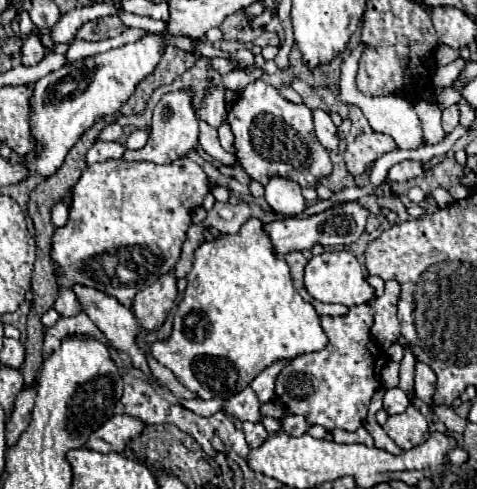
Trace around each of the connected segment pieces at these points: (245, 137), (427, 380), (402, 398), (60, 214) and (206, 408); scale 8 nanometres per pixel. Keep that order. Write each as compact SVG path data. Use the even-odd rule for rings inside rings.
M255 80L245 86L237 102L231 106L227 120L235 134L235 154L239 164L263 186L271 178L281 176L297 182L301 188L313 188L333 170L329 152L321 146L315 134L311 136L311 132L315 132L311 124L311 110L305 104L293 104L285 100L263 80Z
M417 362L417 366L415 366L415 396L419 400L423 400L425 404L429 404L429 408L431 408L433 394L435 394L435 374L429 366L425 366L423 362Z
M389 388L383 398L383 408L387 414L401 414L409 406L409 398L401 388Z
M57 202L57 204L53 206L53 224L55 224L55 226L65 226L67 220L69 220L69 210L67 210L67 206L65 206L63 202Z
M193 398L193 400L179 400L185 408L189 408L191 412L199 414L199 416L211 416L215 412L221 410L223 400L221 398L213 398L213 400L201 400L201 398Z

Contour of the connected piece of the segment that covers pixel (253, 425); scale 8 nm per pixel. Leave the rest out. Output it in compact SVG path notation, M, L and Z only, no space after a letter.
M243 422L243 432L245 432L247 444L251 448L261 446L267 440L267 436L269 436L269 432L263 428L261 422Z

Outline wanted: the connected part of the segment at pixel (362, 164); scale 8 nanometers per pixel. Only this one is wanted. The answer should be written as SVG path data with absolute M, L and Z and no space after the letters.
M379 132L357 134L353 140L349 140L345 148L347 172L353 178L357 178L371 166L371 162L381 158L385 152L393 152L393 150L397 150L397 144L387 134L379 134Z

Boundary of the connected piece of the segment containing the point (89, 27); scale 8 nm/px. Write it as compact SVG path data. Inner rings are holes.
M105 16L105 18L99 18L99 20L83 24L77 30L77 38L89 40L89 42L99 42L99 40L115 38L125 30L127 30L127 26L121 22L119 16Z

